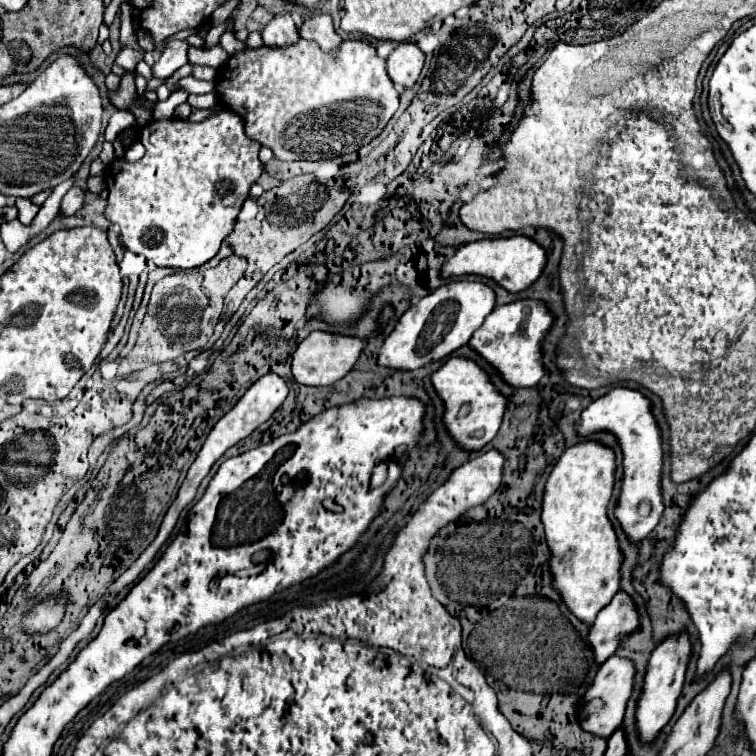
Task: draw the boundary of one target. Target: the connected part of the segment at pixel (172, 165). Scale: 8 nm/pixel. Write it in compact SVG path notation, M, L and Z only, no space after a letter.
M221 111L201 123L189 123L183 119L151 121L141 129L141 143L147 151L139 161L129 163L127 159L113 159L107 165L105 183L109 197L105 217L119 225L119 239L125 249L143 255L157 267L193 269L207 263L217 255L223 239L233 231L249 187L263 173L257 157L261 145L247 139L241 117L231 111Z

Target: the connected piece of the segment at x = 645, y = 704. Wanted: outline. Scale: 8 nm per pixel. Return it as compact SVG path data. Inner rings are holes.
M687 633L665 639L651 653L649 663L645 667L643 691L637 699L637 709L635 709L635 727L637 727L637 735L639 735L641 743L653 743L659 737L659 731L671 719L675 705L677 705L677 697L681 693L681 687L683 687L689 655L691 655L691 641L689 641Z

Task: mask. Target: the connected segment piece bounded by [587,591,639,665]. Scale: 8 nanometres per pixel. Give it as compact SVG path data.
M619 591L613 601L599 611L595 623L587 633L587 643L593 651L595 665L605 663L619 647L619 641L635 631L637 625L639 615L631 597Z

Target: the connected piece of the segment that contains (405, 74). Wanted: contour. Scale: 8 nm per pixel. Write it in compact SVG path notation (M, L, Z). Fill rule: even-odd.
M401 43L389 57L387 57L387 75L399 87L411 87L425 63L423 51L415 43Z

